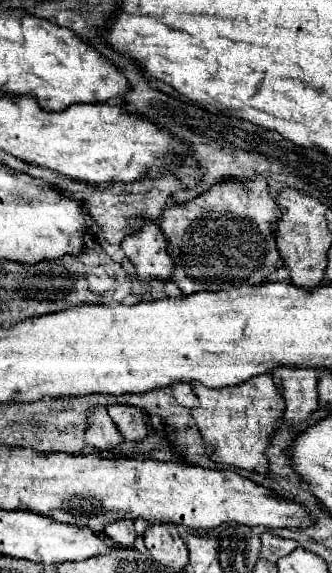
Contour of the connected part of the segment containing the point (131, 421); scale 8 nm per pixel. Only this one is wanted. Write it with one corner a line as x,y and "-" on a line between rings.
109,404
107,412
113,418
113,422
117,424
123,438
133,440
133,442
139,442
139,438
145,438
147,426
143,422
145,414
141,408
135,408
129,404

